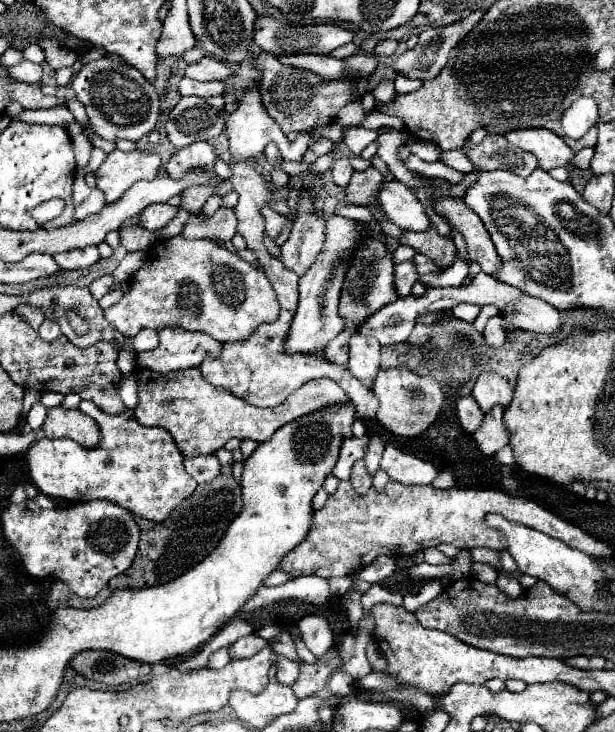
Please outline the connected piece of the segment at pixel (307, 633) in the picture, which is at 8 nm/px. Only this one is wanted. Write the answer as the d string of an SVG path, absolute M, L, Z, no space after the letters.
M316 614L304 616L302 620L298 620L296 626L298 626L300 634L302 634L304 644L308 646L308 650L314 656L322 656L334 644L334 636L330 640L330 626L322 616L316 616Z

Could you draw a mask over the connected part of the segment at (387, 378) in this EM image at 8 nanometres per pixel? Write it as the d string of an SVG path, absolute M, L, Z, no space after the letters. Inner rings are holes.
M392 368L392 370L380 370L374 380L374 396L380 400L378 410L378 422L392 434L402 438L414 438L428 430L444 402L440 384L430 376L418 376L404 368Z

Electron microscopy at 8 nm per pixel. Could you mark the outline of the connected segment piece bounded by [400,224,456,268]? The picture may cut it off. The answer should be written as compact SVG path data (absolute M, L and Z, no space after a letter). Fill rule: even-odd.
M434 224L428 230L424 230L424 232L406 232L404 230L402 236L400 236L400 244L406 244L406 246L414 248L416 252L426 254L440 268L448 268L456 260L456 246L454 246L452 238L440 236L436 232Z

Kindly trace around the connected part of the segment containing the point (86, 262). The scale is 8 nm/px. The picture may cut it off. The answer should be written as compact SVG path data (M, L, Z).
M88 246L84 250L70 250L70 252L56 254L54 260L64 270L80 270L80 268L88 268L94 262L98 262L100 260L100 254L98 254L98 248L96 246Z

